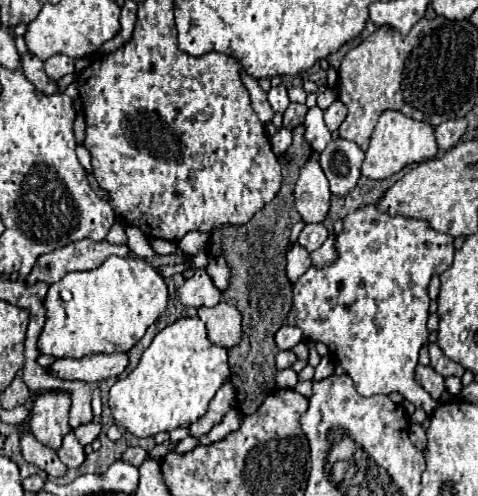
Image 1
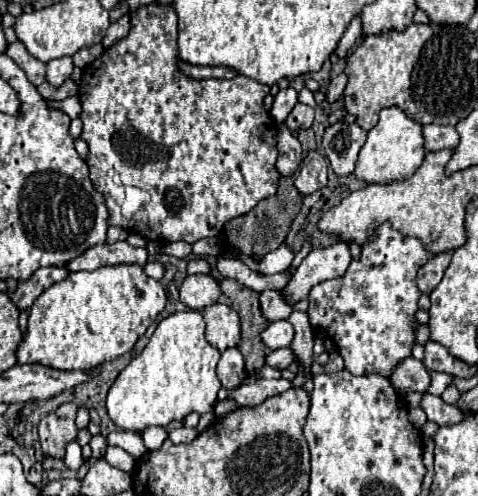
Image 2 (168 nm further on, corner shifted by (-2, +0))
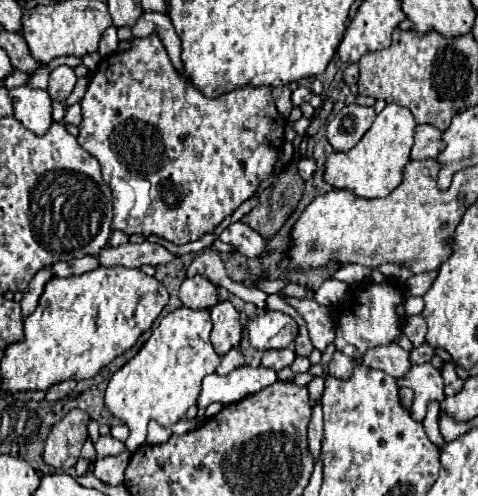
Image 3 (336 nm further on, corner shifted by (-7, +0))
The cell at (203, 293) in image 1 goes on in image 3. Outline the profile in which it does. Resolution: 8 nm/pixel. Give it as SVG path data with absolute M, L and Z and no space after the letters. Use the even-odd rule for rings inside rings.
M203 276L185 278L177 296L183 302L183 306L193 310L211 308L217 304L217 288Z

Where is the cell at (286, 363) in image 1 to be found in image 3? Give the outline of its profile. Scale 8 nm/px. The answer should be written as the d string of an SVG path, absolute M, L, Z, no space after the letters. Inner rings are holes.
M283 348L283 350L265 350L263 358L261 358L261 366L265 368L273 368L275 372L279 372L285 366L291 366L291 362L295 360L295 352L291 348Z

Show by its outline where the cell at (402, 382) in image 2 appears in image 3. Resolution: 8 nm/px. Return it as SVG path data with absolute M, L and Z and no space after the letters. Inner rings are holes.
M397 342L379 346L379 348L369 348L361 360L357 360L357 364L363 364L367 368L375 368L375 370L383 370L387 374L391 374L393 378L401 378L409 368L409 352L403 350Z

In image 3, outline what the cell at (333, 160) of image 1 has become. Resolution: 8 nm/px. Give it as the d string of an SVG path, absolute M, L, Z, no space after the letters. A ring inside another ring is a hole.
M347 104L327 124L327 138L335 150L351 150L375 120L373 106Z

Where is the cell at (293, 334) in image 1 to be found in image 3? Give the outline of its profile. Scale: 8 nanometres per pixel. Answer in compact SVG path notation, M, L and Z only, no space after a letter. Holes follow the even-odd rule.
M275 310L259 312L249 324L249 342L257 350L273 350L273 348L289 348L297 338L297 322L285 314Z

